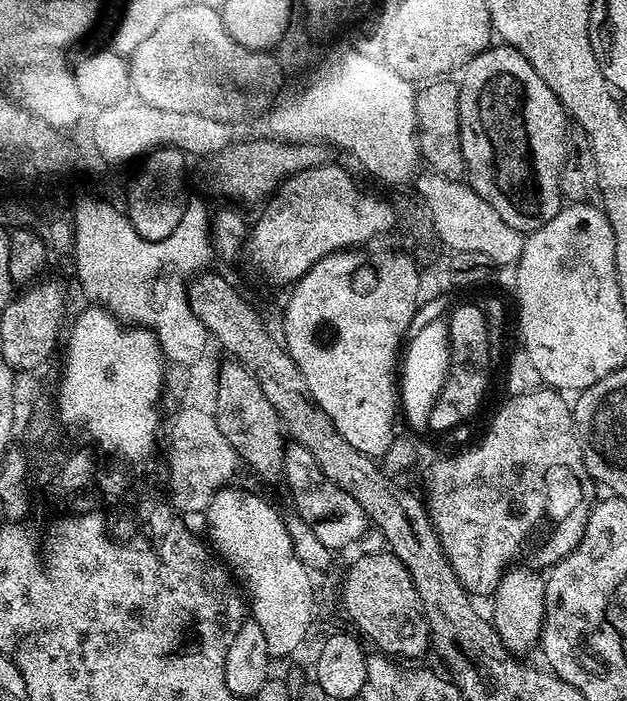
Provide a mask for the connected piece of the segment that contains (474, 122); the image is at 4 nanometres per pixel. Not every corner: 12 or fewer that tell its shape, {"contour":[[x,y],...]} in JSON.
{"contour":[[516,48],[460,84],[467,183],[521,234],[562,207],[570,117]]}

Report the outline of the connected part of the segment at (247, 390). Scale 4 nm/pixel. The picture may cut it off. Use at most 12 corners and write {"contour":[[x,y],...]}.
{"contour":[[220,364],[214,415],[264,480],[284,474],[286,436],[258,378]]}

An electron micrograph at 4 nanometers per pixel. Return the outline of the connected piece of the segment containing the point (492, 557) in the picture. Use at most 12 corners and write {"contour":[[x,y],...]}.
{"contour":[[509,395],[428,472],[460,585],[575,550],[598,485],[569,401]]}

